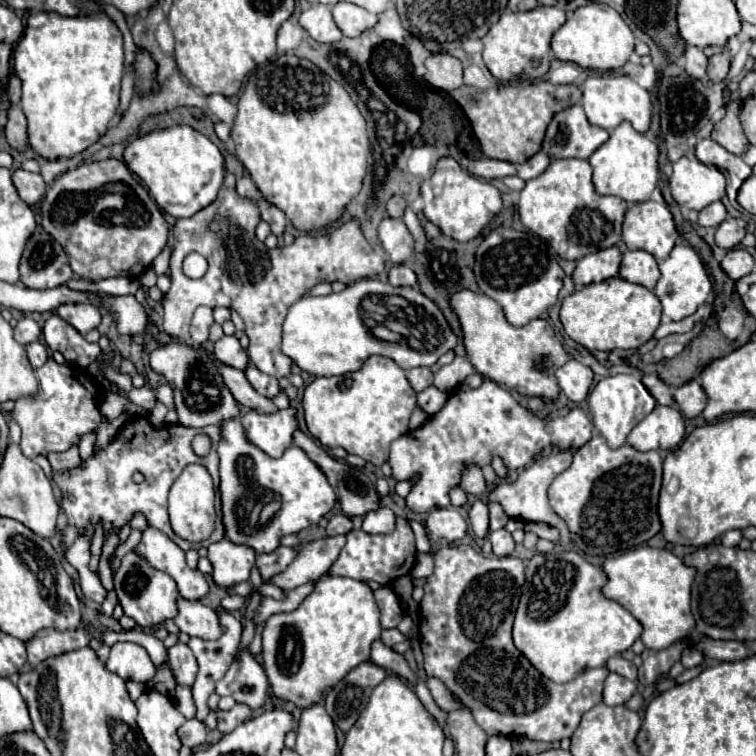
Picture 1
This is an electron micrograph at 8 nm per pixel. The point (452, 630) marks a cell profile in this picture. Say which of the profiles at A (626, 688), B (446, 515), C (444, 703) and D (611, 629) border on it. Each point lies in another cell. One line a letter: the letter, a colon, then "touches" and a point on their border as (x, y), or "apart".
A: touches (603, 687)
B: touches (454, 543)
C: touches (446, 687)
D: touches (524, 655)

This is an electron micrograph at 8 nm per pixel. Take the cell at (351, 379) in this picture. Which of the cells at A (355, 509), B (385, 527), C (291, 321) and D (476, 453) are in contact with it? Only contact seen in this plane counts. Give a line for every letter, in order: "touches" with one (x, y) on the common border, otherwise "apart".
A: touches (315, 440)
B: apart
C: touches (362, 366)
D: touches (393, 441)

